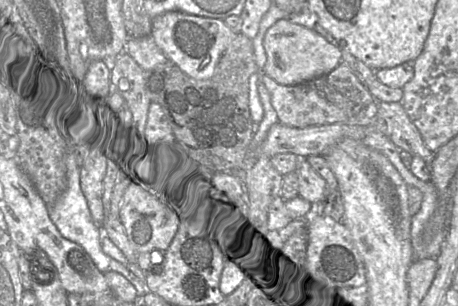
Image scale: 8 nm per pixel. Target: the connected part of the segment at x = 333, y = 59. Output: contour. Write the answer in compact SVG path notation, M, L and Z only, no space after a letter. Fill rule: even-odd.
M288 18L280 19L266 31L263 47L266 63L259 75L267 75L283 86L294 86L322 77L342 61L342 53L337 46L328 43L316 32L292 23Z

